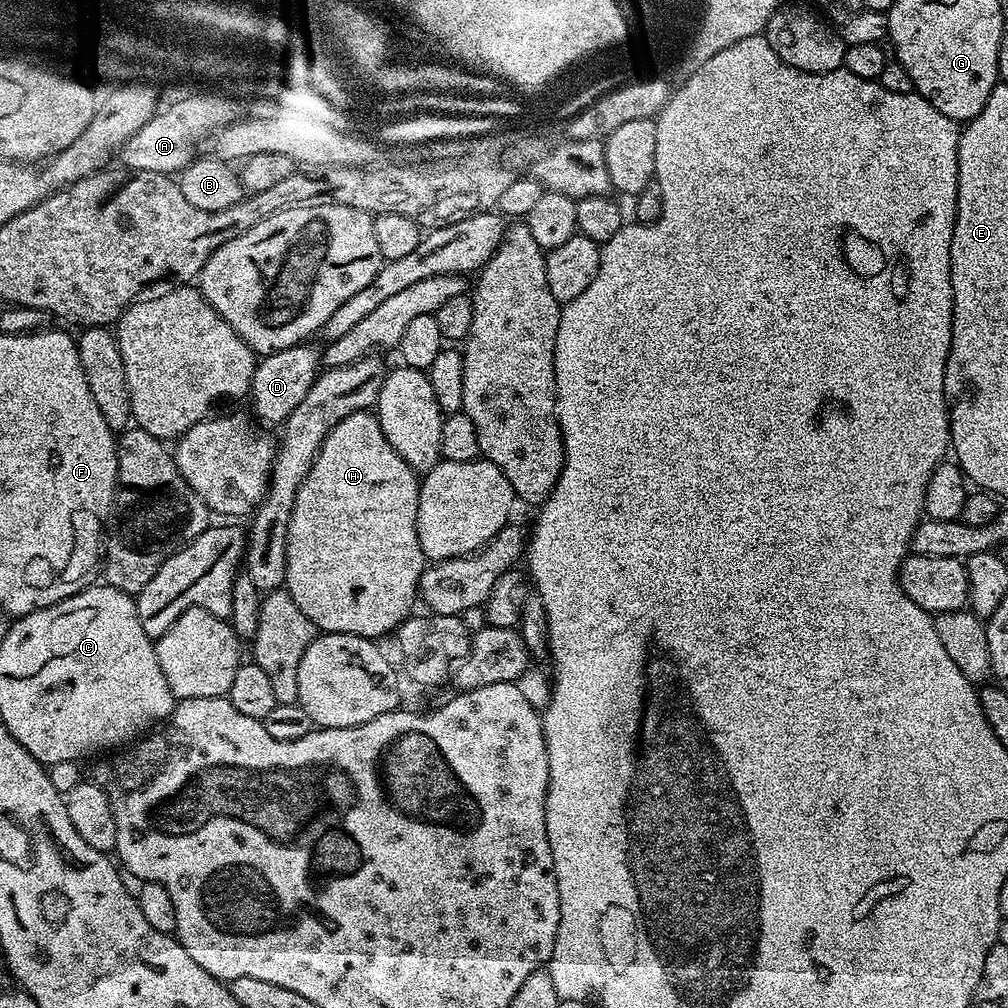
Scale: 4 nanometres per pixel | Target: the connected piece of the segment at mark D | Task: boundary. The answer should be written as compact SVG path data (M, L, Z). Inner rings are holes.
M301 342L293 348L269 352L259 357L252 379L250 401L252 400L252 408L262 423L283 425L294 406L306 398L306 390L310 390L322 368L321 353L315 352L310 345L311 343Z

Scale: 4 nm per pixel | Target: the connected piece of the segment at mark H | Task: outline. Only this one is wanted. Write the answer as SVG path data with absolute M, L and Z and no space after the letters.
M371 411L355 412L350 418L342 418L338 426L334 426L328 432L328 437L322 442L302 486L296 491L294 498L294 510L290 514L290 526L288 527L288 545L286 546L286 578L284 587L288 589L290 598L298 605L298 610L314 622L314 626L321 633L345 632L351 636L367 636L369 638L381 638L387 634L395 633L403 620L413 615L415 604L418 604L420 591L420 575L426 567L426 557L422 546L418 542L418 530L416 519L418 518L418 494L420 493L420 480L417 473L412 471L408 463L400 457L386 442L386 434L382 434L380 421Z

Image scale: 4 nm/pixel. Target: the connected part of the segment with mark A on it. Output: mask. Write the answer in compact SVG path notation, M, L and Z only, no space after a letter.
M196 92L193 96L184 96L177 104L168 109L157 111L156 115L138 130L124 144L118 153L126 167L137 172L167 172L180 174L189 164L197 159L200 143L204 139L215 137L220 129L228 124L234 124L241 119L240 104L228 96L219 96L216 92Z

